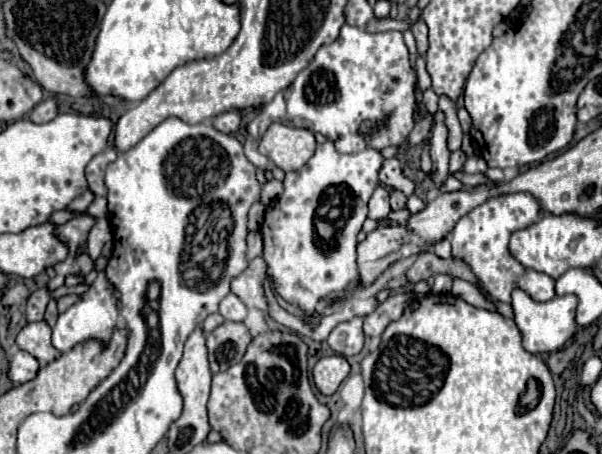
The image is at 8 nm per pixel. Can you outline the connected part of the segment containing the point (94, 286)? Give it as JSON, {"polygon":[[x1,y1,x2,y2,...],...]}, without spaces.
{"polygon":[[97,273,97,279,91,283,91,287,79,295,79,301,71,305,65,313,59,315,57,325,53,327,53,345,65,353,71,347,85,343,85,341,99,341,103,347,107,347,111,335,117,329,119,321,119,309,117,309,117,297,115,297,115,287,109,283,105,273]]}

